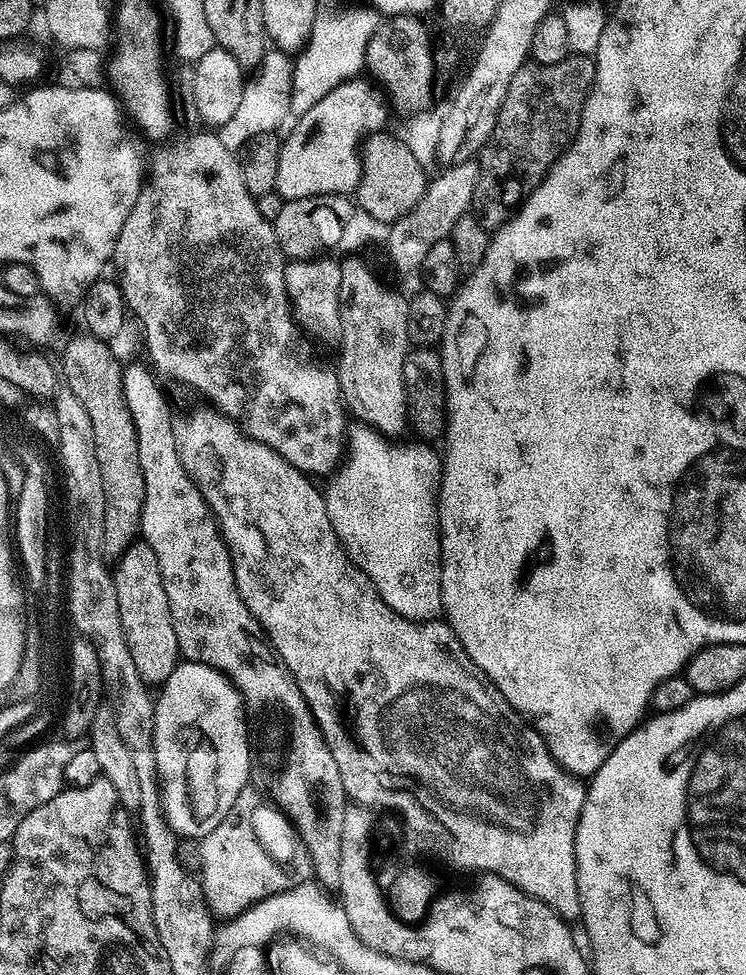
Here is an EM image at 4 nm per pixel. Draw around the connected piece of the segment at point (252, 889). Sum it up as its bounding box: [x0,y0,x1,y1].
[198,799,313,918]

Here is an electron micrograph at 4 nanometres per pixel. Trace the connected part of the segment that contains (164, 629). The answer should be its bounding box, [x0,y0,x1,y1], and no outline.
[116,542,181,686]

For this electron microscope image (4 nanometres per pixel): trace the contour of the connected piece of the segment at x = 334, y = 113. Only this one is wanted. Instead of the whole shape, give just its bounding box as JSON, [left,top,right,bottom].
[276,78,390,201]

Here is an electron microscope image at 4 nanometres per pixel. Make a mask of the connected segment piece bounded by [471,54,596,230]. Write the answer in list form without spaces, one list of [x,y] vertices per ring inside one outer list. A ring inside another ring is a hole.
[[[570,54],[562,58],[562,62],[553,64],[523,64],[510,78],[510,86],[506,90],[506,98],[502,102],[500,112],[496,115],[496,125],[492,137],[484,143],[478,153],[480,165],[480,183],[474,186],[474,198],[471,211],[480,217],[484,227],[495,230],[512,217],[513,212],[524,203],[524,199],[542,182],[542,178],[552,168],[552,164],[564,153],[572,142],[580,125],[580,111],[592,82],[596,79],[596,62],[591,55],[576,56]]]

